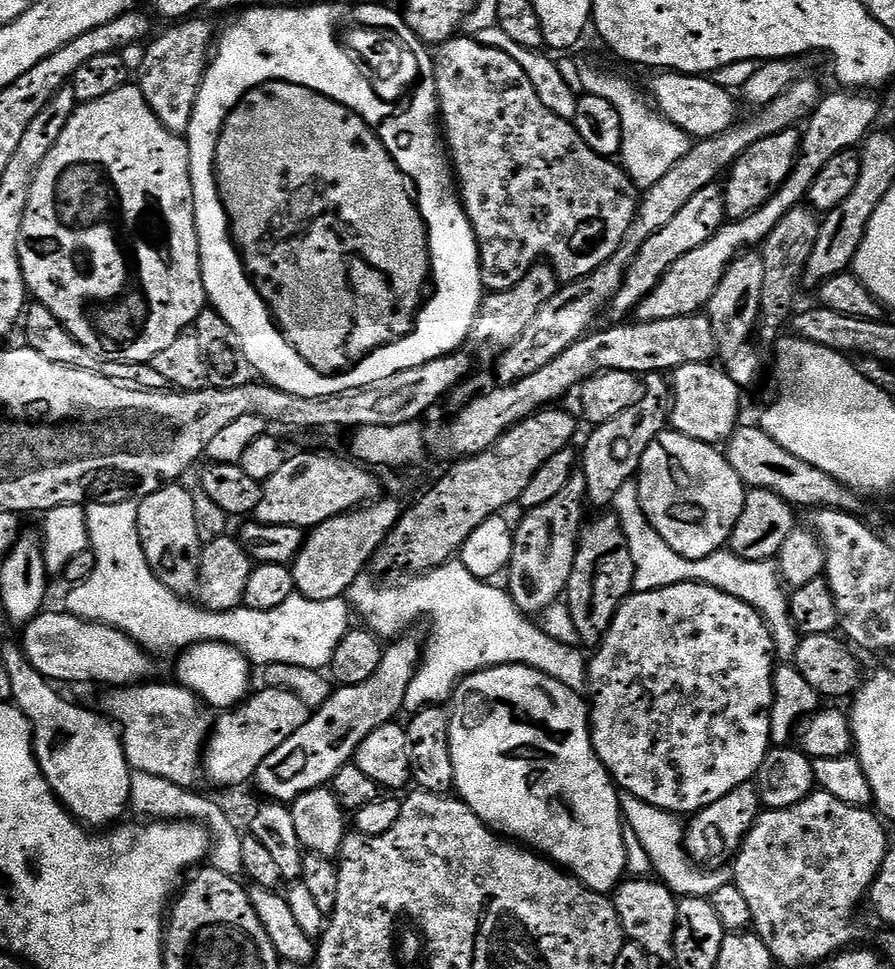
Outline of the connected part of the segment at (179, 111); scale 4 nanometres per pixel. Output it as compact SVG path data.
M185 18L168 26L168 29L147 45L140 60L140 80L138 87L146 98L150 110L172 132L187 133L192 121L192 107L196 104L198 90L204 81L204 74L210 63L210 53L214 48L214 32L208 20Z

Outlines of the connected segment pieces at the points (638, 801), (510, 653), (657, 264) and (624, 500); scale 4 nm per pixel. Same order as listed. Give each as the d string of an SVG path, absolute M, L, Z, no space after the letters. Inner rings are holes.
M624 792L620 798L620 811L627 827L636 835L636 840L640 843L642 851L648 855L648 860L652 863L655 875L661 884L671 890L676 897L703 896L710 898L718 886L726 886L730 883L730 876L724 870L708 870L703 872L703 867L694 866L691 856L684 850L685 825L679 815L662 810L658 806L650 806L650 802L642 802L642 798L634 798L634 794ZM681 820L681 824L680 824ZM696 867L696 868L692 868Z
M453 558L447 564L431 568L429 572L421 572L419 576L405 579L403 582L392 582L389 588L376 588L377 581L371 575L361 574L347 590L346 599L361 616L363 627L381 638L396 638L411 626L415 620L428 620L432 633L428 636L428 644L423 645L420 665L416 667L410 686L406 690L404 708L415 714L421 708L440 706L451 701L456 685L470 674L480 672L484 668L497 668L503 664L526 664L528 667L562 682L570 690L583 693L588 686L588 660L579 647L569 646L550 638L539 623L531 624L529 617L520 611L503 587L495 588L492 582L474 578L470 570Z
M715 183L706 186L706 190L698 190L698 194L694 194L694 198L690 198L690 202L686 202L686 206L682 206L682 210L674 214L674 218L670 218L668 225L647 240L642 250L638 250L635 262L628 267L622 286L612 299L610 312L616 318L627 317L624 316L627 312L628 315L635 313L636 307L655 290L668 268L674 266L674 262L678 262L682 254L690 254L690 250L702 246L702 242L706 242L725 223L723 187Z
M635 479L626 482L622 490L614 498L611 507L620 520L622 530L626 534L626 542L630 546L630 554L634 558L633 589L637 592L649 592L675 584L709 584L750 606L760 612L771 632L772 641L775 643L776 659L779 663L793 663L800 635L792 624L788 612L788 597L783 580L776 568L775 561L743 560L738 554L727 550L717 550L706 558L691 560L682 558L650 526L646 514L642 510L640 501L640 485Z

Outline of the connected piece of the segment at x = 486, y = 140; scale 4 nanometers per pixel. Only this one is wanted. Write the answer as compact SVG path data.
M460 34L451 40L447 40L445 44L439 45L439 47L435 49L434 59L431 61L430 68L434 72L436 96L440 99L438 116L442 121L442 132L446 137L446 148L450 153L450 163L454 169L454 175L458 181L458 191L461 201L464 205L464 210L468 213L468 220L470 223L472 223L472 229L476 232L476 241L480 243L480 259L482 261L485 289L487 289L488 292L501 292L502 290L506 290L507 288L512 288L518 282L522 282L522 278L525 277L525 274L530 271L540 259L547 260L547 263L549 263L555 270L556 276L559 277L559 279L563 283L572 283L578 278L585 277L586 274L593 273L594 270L598 268L598 266L602 266L608 263L609 258L617 252L618 246L620 246L624 241L624 238L629 232L630 226L632 225L633 218L636 216L636 211L639 208L640 192L638 185L631 179L631 177L628 176L624 168L621 167L621 165L617 163L615 159L609 158L607 156L599 156L597 152L590 150L590 146L586 146L586 142L582 142L582 134L578 134L578 130L576 129L575 123L573 123L573 121L559 117L558 114L554 114L550 110L548 110L546 106L542 104L542 99L539 98L537 91L534 90L534 86L531 85L530 78L526 76L525 70L518 64L518 62L515 61L514 58L510 56L510 54L504 53L500 49L494 49L490 46L482 45L478 43L471 35Z

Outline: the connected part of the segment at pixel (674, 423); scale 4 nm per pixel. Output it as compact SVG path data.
M715 363L687 364L675 369L670 376L671 431L713 446L723 445L741 423L740 395L740 386Z

